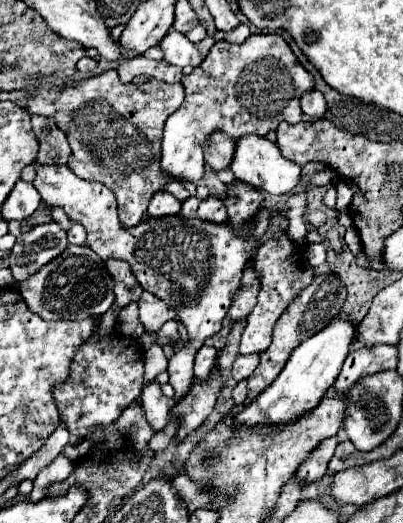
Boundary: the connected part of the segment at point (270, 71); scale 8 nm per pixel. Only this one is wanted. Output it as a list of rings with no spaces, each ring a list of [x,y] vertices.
[[[251,34],[243,44],[229,44],[229,42],[215,42],[215,46],[211,48],[211,52],[207,54],[205,62],[195,68],[189,76],[183,76],[181,78],[181,84],[185,88],[185,102],[183,106],[173,112],[165,124],[165,136],[163,136],[163,146],[161,146],[161,170],[165,176],[173,176],[175,180],[181,180],[181,182],[195,182],[195,180],[201,180],[203,178],[203,166],[205,166],[205,160],[203,160],[203,152],[205,152],[205,140],[209,138],[209,134],[213,134],[215,130],[221,130],[223,134],[231,136],[231,138],[239,138],[241,134],[257,134],[257,136],[265,136],[267,132],[275,132],[279,122],[289,122],[289,124],[297,124],[303,116],[301,108],[299,108],[299,98],[307,92],[307,90],[313,90],[313,76],[297,62],[293,50],[289,48],[289,44],[279,36],[279,34]]]

